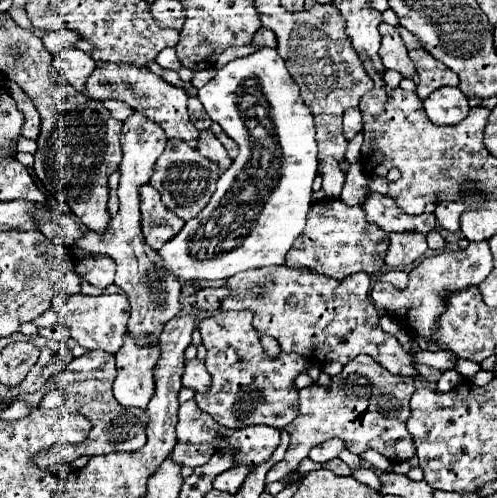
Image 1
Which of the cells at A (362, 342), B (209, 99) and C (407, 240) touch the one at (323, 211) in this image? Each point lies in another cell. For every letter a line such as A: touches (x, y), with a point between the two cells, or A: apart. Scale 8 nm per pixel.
A: touches (326, 274)
B: touches (299, 235)
C: touches (387, 251)

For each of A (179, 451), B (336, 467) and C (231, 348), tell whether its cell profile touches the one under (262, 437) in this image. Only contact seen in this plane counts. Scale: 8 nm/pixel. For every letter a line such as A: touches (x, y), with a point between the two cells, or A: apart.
A: touches (198, 444)
B: apart
C: touches (229, 427)

